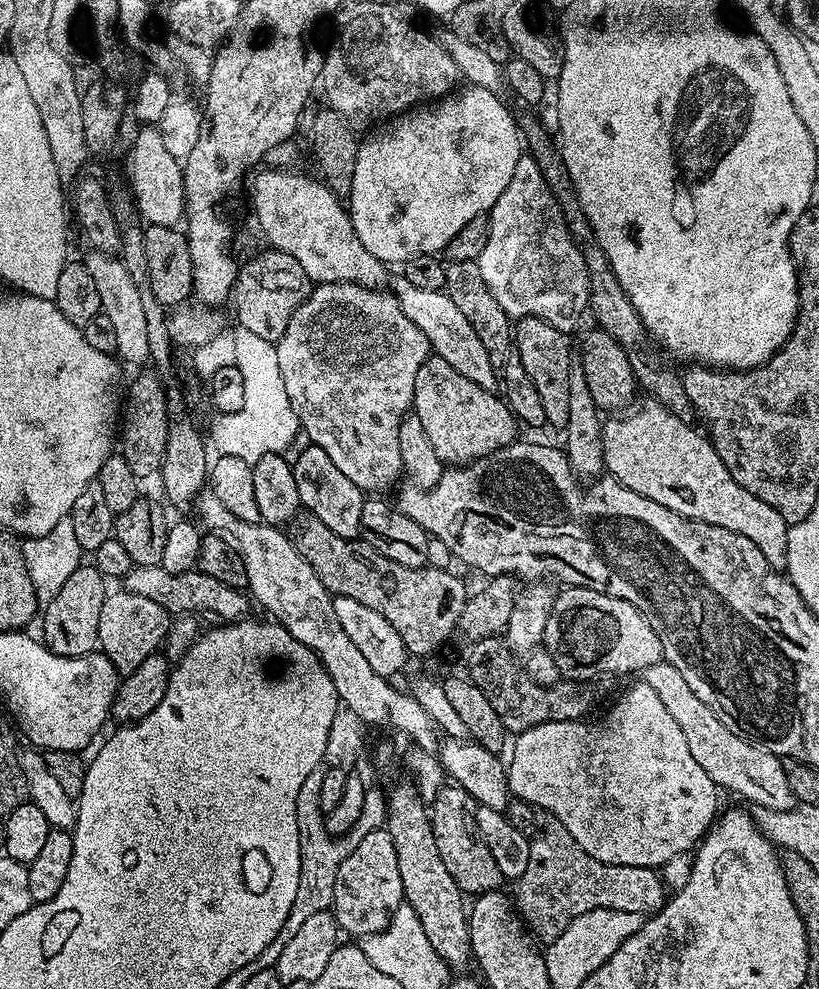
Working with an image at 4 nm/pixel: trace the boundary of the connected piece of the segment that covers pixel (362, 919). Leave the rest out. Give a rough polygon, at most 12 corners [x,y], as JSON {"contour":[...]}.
{"contour":[[387,827],[338,866],[331,913],[352,938],[405,903]]}

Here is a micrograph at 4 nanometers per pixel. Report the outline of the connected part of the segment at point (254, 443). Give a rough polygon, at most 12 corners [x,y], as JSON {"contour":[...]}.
{"contour":[[233,331],[242,410],[212,428],[221,456],[253,465],[301,431],[275,343]]}

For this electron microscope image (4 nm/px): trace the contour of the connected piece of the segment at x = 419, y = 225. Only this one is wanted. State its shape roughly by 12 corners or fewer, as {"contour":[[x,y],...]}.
{"contour":[[460,86],[359,141],[352,225],[374,258],[443,253],[522,155]]}

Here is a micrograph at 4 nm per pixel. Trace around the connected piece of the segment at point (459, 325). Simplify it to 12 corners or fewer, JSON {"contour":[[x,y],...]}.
{"contour":[[390,285],[431,351],[482,390],[498,372],[447,292]]}

